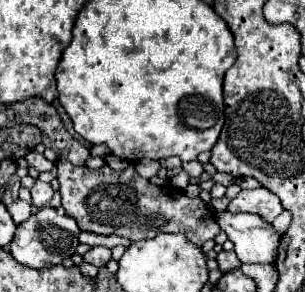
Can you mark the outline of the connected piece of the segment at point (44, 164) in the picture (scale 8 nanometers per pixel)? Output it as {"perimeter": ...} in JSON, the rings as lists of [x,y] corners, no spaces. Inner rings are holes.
{"perimeter":[[[31,151],[27,157],[27,163],[29,163],[29,167],[33,167],[33,169],[37,169],[39,173],[43,173],[43,171],[51,171],[53,167],[55,167],[55,163],[51,163],[51,161],[47,161],[41,153],[37,153],[37,151]]]}

